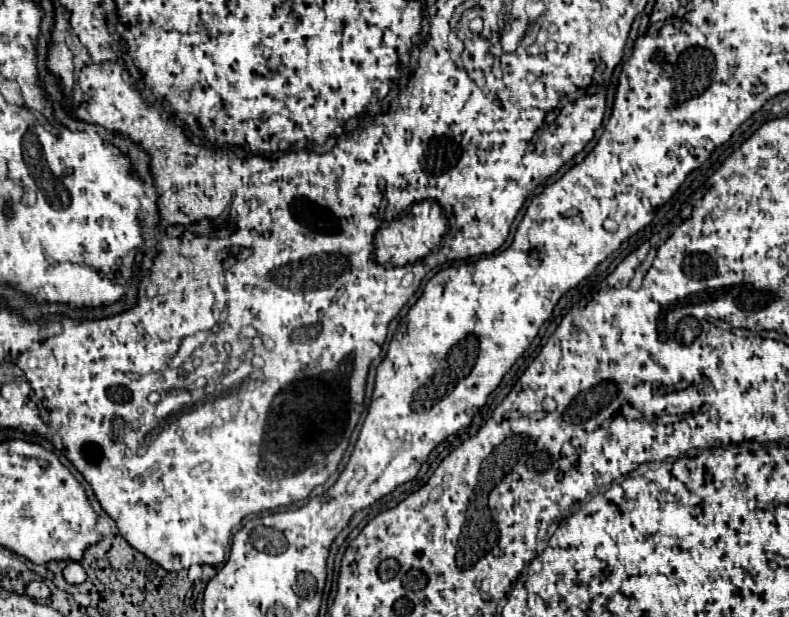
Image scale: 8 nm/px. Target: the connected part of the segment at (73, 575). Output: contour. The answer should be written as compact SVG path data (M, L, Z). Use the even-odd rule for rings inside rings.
M69 561L69 563L67 563L67 567L63 569L63 577L65 577L65 581L71 583L71 585L79 585L79 583L83 583L83 581L87 579L85 569L83 569L77 561Z

